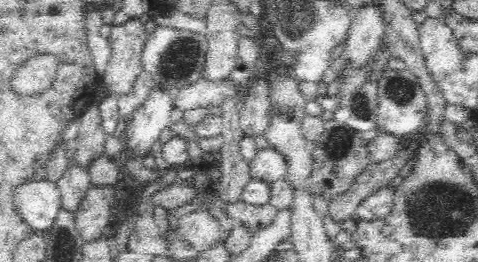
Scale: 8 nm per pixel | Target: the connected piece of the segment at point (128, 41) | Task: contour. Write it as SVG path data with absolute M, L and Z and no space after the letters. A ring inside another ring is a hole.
M137 18L113 27L109 37L110 60L99 82L104 82L110 96L122 98L132 92L143 68L141 52L147 33Z

